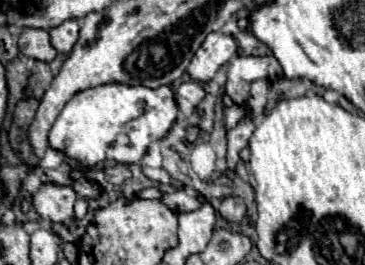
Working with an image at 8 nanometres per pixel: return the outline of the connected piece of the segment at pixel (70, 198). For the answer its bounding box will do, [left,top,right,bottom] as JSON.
[32,182,78,222]

